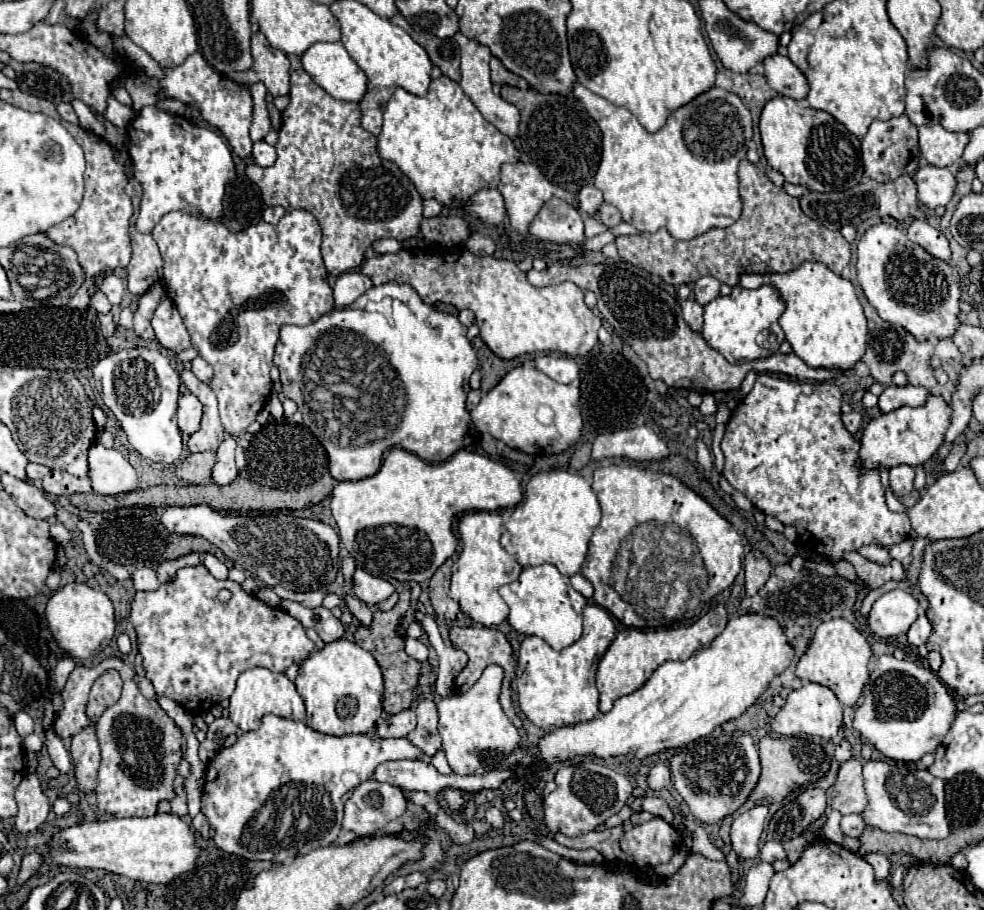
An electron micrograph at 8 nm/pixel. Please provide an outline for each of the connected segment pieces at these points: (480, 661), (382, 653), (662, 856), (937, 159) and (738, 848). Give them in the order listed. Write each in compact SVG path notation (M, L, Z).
M470 626L470 628L450 628L450 640L456 648L464 650L468 654L468 664L466 668L458 674L456 682L454 682L454 688L458 686L458 690L466 692L466 688L474 686L478 682L478 678L482 676L484 668L490 666L490 664L498 664L504 668L504 680L502 680L502 710L512 718L512 722L520 728L520 718L516 716L514 708L512 708L512 698L510 698L510 686L512 686L512 680L514 680L514 668L516 668L516 660L514 660L514 654L512 654L512 646L510 642L506 640L506 636L502 632L498 632L496 628L486 628L486 626Z
M402 590L400 592L400 600L398 600L398 604L392 610L388 610L388 612L376 610L372 626L370 628L360 626L358 632L354 634L356 644L360 648L368 650L376 658L376 662L380 664L380 668L382 668L382 674L384 674L384 710L388 714L396 714L396 712L400 712L400 710L404 710L404 708L410 706L410 702L412 702L412 690L418 684L418 674L420 674L420 662L414 660L414 658L410 658L404 652L404 640L398 638L398 634L396 634L398 620L404 616L404 612L408 608L410 608L410 590Z
M652 818L640 826L626 830L626 834L620 840L620 848L626 854L630 854L638 866L642 866L644 862L668 862L678 844L678 832L662 818Z
M940 124L918 128L918 146L922 158L932 166L950 166L960 160L968 142L968 134L948 132Z
M754 806L748 812L742 812L740 816L734 818L732 828L730 828L730 838L732 838L732 848L734 852L744 858L756 858L758 856L758 840L764 830L764 820L768 814L768 806Z

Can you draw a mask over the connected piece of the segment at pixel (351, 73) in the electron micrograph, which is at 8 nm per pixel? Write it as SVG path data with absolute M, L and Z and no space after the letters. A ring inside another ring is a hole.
M318 42L302 54L302 68L312 76L312 80L322 86L332 98L346 102L360 102L368 92L368 78L364 70L348 56L342 42Z

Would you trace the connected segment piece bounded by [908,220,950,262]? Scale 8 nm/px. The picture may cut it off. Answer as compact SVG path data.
M912 220L908 226L908 238L916 244L920 244L928 254L934 258L940 258L944 262L950 260L950 246L948 240L944 238L942 232L938 232L934 226L922 222L922 220Z

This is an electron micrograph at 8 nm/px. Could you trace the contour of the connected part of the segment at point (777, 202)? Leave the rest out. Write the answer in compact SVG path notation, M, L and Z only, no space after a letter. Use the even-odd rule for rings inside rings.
M742 160L738 166L738 178L740 178L740 198L744 204L742 216L730 226L730 228L714 228L706 234L700 234L694 240L676 240L672 238L664 228L660 228L654 234L636 234L636 236L616 236L616 248L622 260L640 266L642 270L660 276L664 282L672 286L682 284L694 284L702 276L714 276L720 282L728 286L738 286L742 274L774 274L774 272L788 272L790 268L796 268L798 264L806 260L816 260L826 264L834 274L840 274L842 268L850 262L850 244L842 238L838 230L828 230L822 224L808 218L798 198L792 198L784 192L784 188L778 188L772 184L772 180L766 176L762 168L756 168L748 160Z

